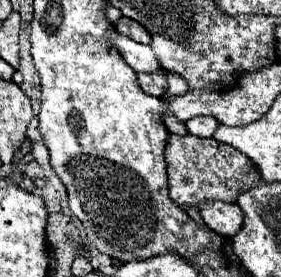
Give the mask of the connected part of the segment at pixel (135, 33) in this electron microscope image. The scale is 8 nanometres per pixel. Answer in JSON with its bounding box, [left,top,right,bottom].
[115,17,151,43]

